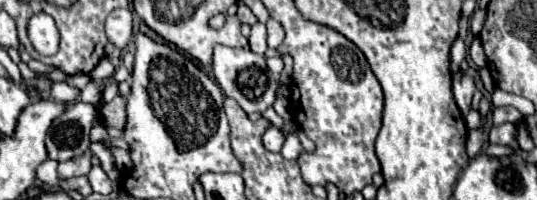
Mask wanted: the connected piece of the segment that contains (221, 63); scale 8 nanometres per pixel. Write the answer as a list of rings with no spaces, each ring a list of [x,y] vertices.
[[[216,46],[212,72],[214,72],[214,78],[220,84],[222,92],[228,98],[234,98],[246,114],[254,114],[254,112],[264,114],[266,108],[270,108],[274,104],[274,100],[276,100],[278,76],[270,72],[270,68],[266,64],[266,58],[260,56],[260,54],[254,54],[252,50]]]

